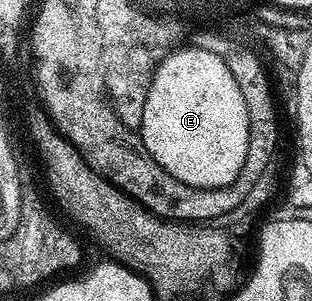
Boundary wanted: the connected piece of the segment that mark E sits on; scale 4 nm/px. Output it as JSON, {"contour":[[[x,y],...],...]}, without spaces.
{"contour":[[[196,48],[196,72],[188,72],[192,68],[192,60],[188,56],[183,56],[183,51],[173,50],[164,57],[156,66],[156,72],[152,76],[152,85],[148,87],[148,97],[146,98],[146,106],[142,110],[142,122],[138,129],[140,141],[146,146],[146,150],[154,158],[154,162],[158,162],[158,166],[167,175],[178,178],[182,182],[186,182],[195,188],[218,188],[226,187],[230,183],[234,183],[238,178],[242,164],[245,161],[246,144],[247,144],[247,114],[246,105],[242,100],[242,93],[235,82],[233,75],[228,69],[227,59],[218,54],[214,54],[205,48]]]}

